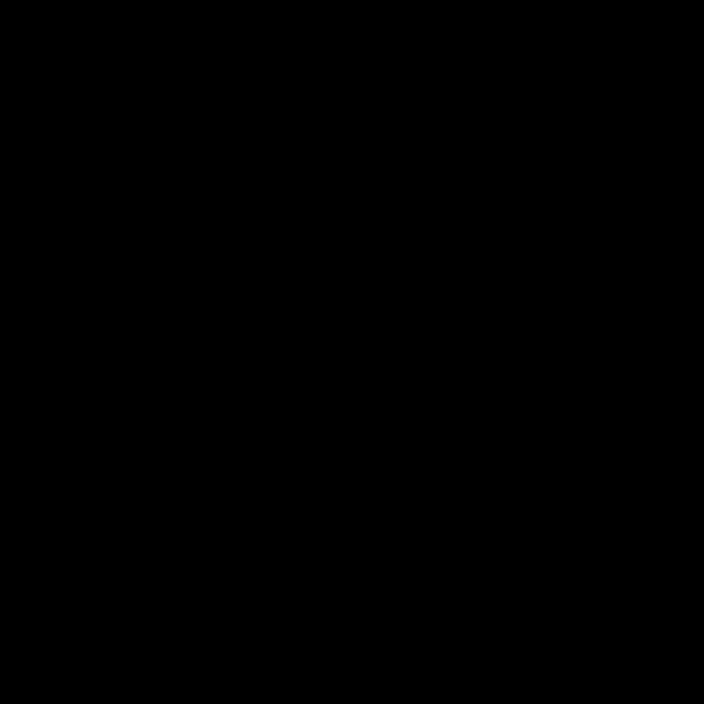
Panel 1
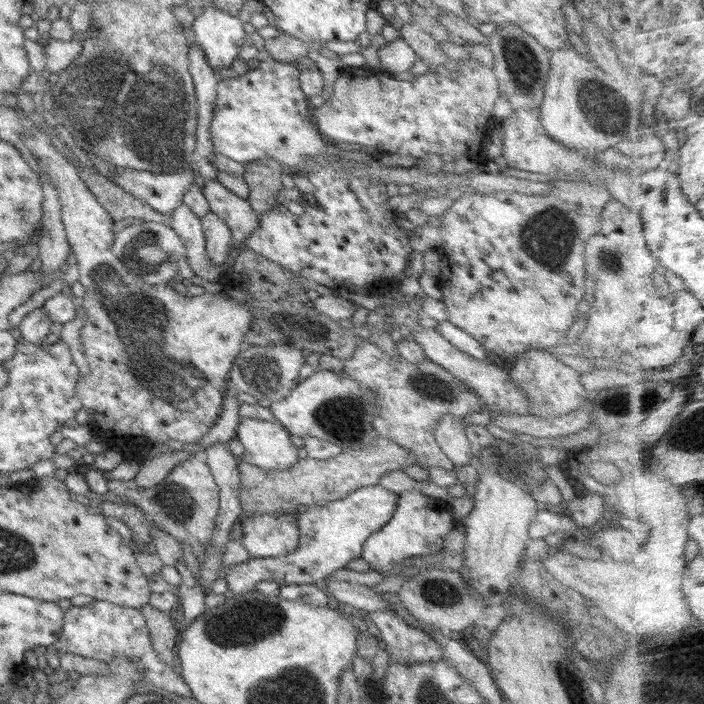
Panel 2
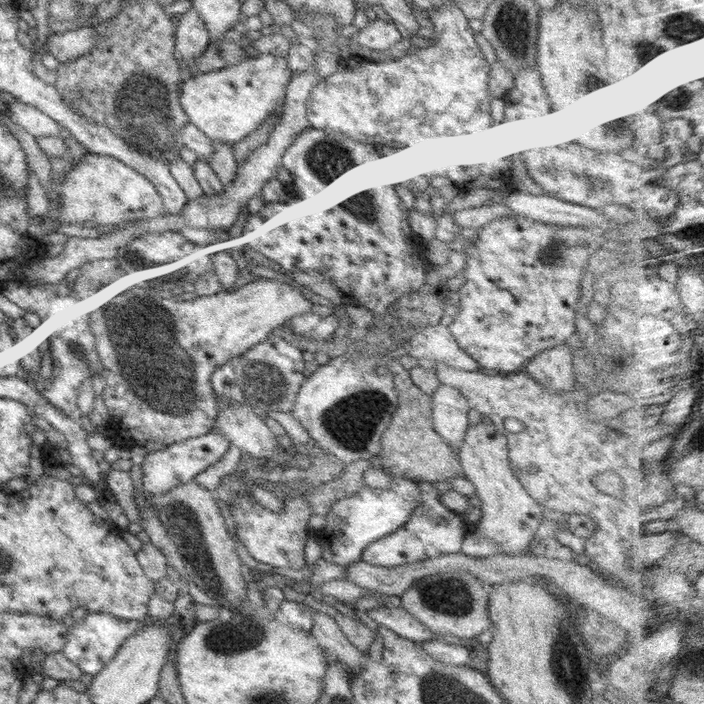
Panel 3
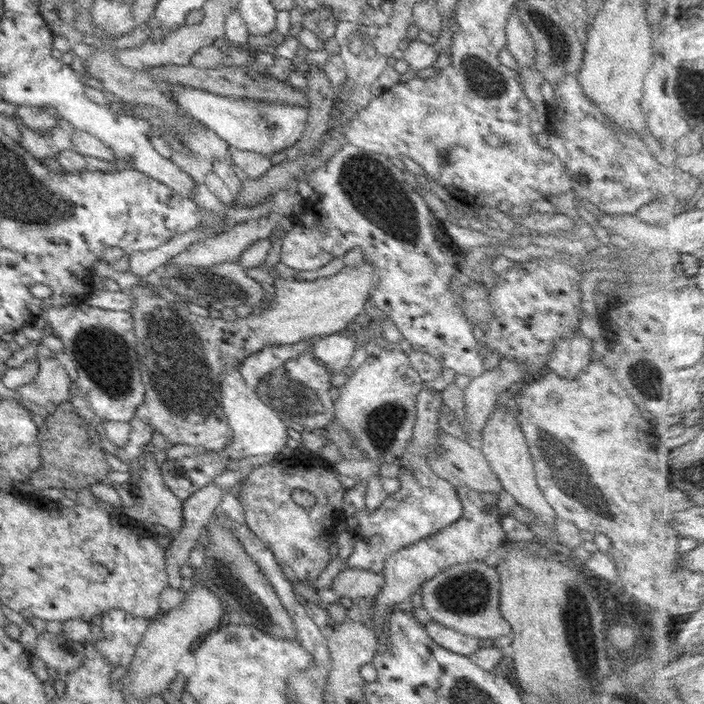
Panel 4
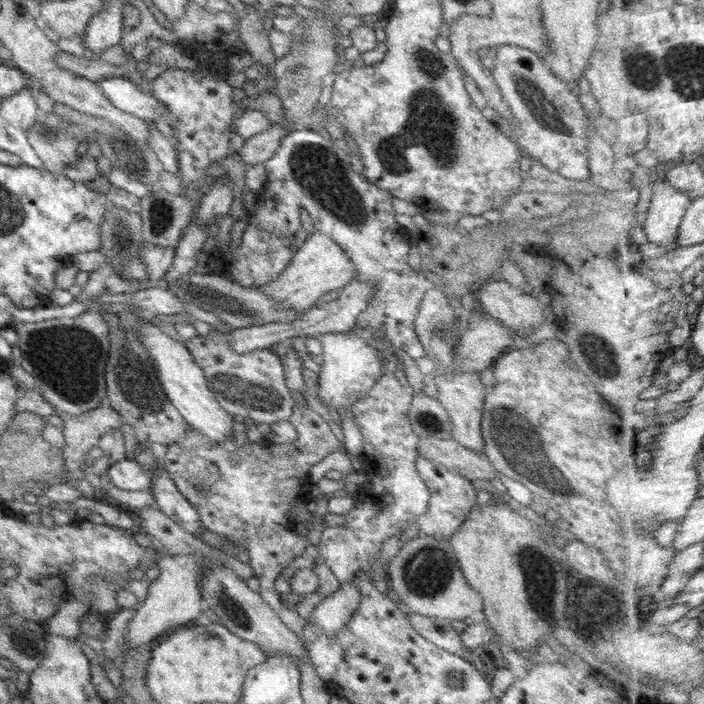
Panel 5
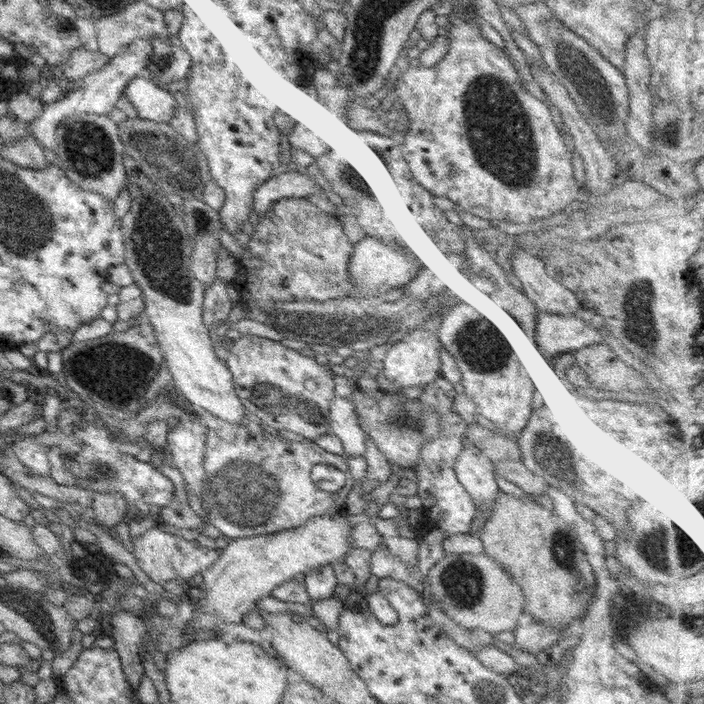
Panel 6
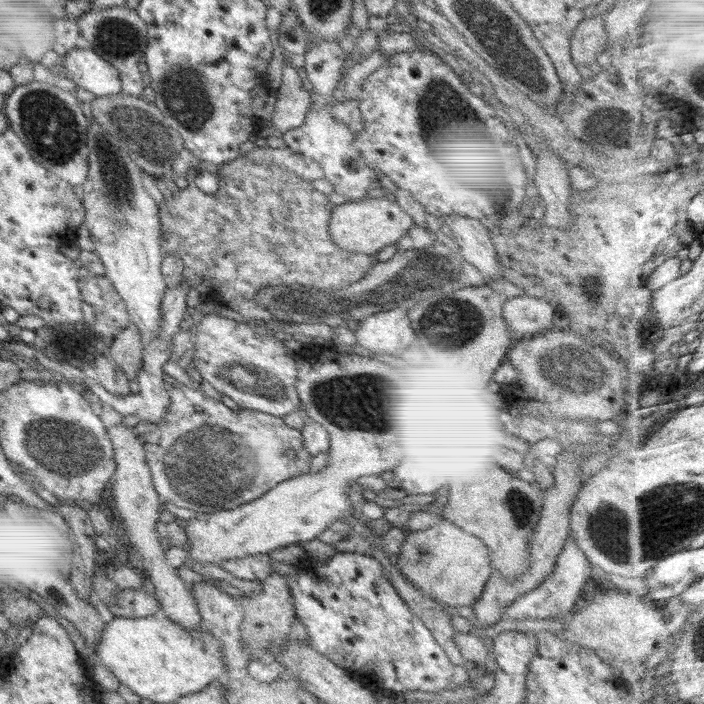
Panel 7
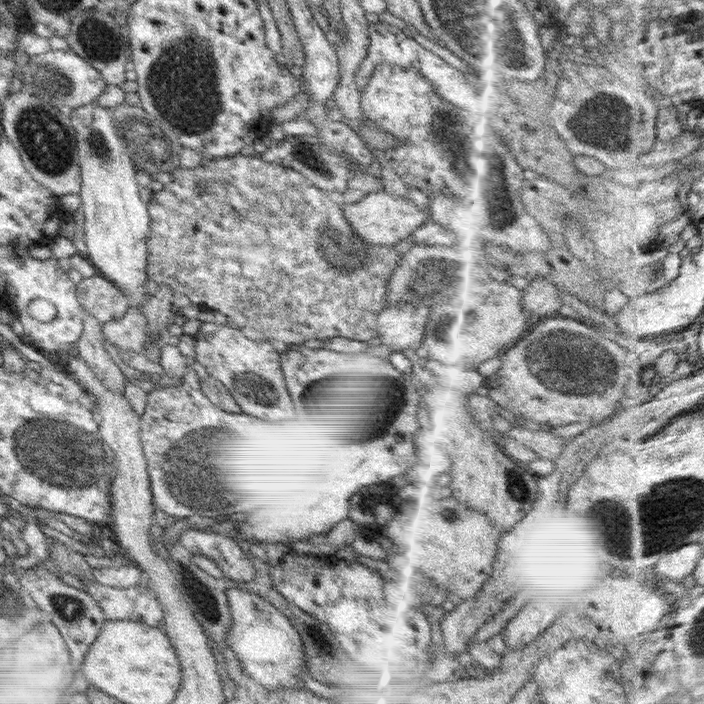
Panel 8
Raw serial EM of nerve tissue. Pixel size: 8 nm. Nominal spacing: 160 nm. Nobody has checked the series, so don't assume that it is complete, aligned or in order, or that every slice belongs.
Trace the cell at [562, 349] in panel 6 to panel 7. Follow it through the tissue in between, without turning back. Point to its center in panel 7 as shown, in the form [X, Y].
[525, 316]

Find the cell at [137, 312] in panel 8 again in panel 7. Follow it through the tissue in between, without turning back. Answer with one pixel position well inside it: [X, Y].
[126, 349]

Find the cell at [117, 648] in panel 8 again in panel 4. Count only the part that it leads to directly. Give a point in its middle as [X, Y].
[238, 668]

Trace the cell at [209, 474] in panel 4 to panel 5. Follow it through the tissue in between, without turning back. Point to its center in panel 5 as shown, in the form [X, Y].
[126, 475]

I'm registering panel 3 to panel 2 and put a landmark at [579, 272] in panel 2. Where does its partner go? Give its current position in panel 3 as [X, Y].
[584, 283]

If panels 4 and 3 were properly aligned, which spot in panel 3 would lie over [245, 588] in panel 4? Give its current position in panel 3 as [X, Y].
[222, 585]

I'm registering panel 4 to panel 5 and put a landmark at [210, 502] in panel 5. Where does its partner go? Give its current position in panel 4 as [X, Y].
[244, 505]

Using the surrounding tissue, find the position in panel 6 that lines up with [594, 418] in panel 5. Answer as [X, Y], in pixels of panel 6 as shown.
[654, 418]

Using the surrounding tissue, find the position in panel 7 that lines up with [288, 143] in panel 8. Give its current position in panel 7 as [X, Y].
[289, 136]

